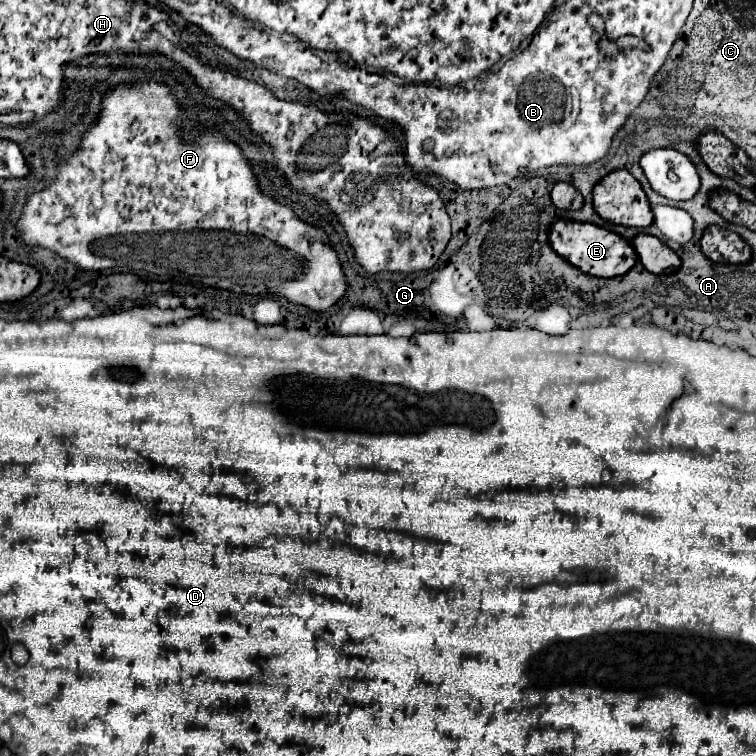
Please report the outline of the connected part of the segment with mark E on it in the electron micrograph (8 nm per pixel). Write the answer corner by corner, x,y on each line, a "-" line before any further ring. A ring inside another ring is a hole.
556,220
554,224
550,224
548,242
558,256
566,258
570,264
574,264
576,268
590,276
614,278
626,274
636,264
636,252
632,252
632,244
626,238
590,222

